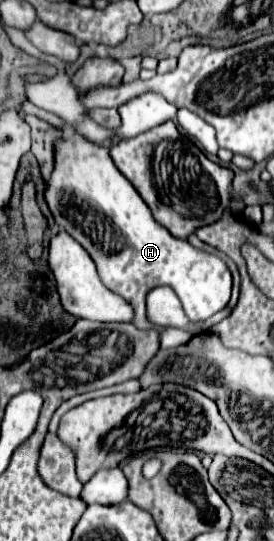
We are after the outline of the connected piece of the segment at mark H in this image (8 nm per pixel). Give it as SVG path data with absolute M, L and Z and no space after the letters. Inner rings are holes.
M79 133L57 139L55 167L47 181L45 201L55 223L71 233L97 265L99 279L107 289L121 295L135 311L133 323L149 329L145 319L145 297L155 287L171 287L191 321L203 321L221 311L231 297L231 273L217 255L195 249L175 239L151 215L135 187L115 167L109 149L83 139Z

